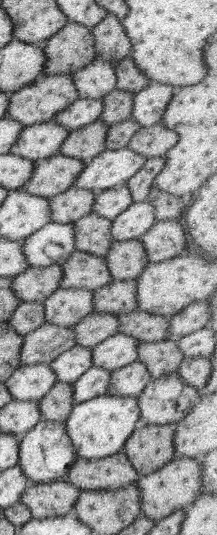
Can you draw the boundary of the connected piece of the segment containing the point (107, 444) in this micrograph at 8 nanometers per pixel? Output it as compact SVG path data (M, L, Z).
M106 394L75 404L64 423L76 454L80 458L96 459L123 452L139 418L137 397Z

